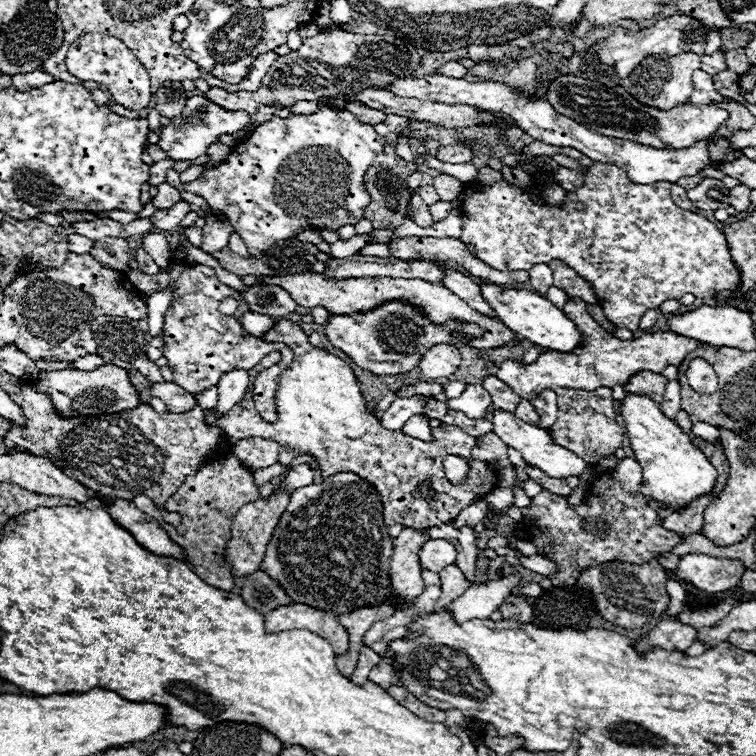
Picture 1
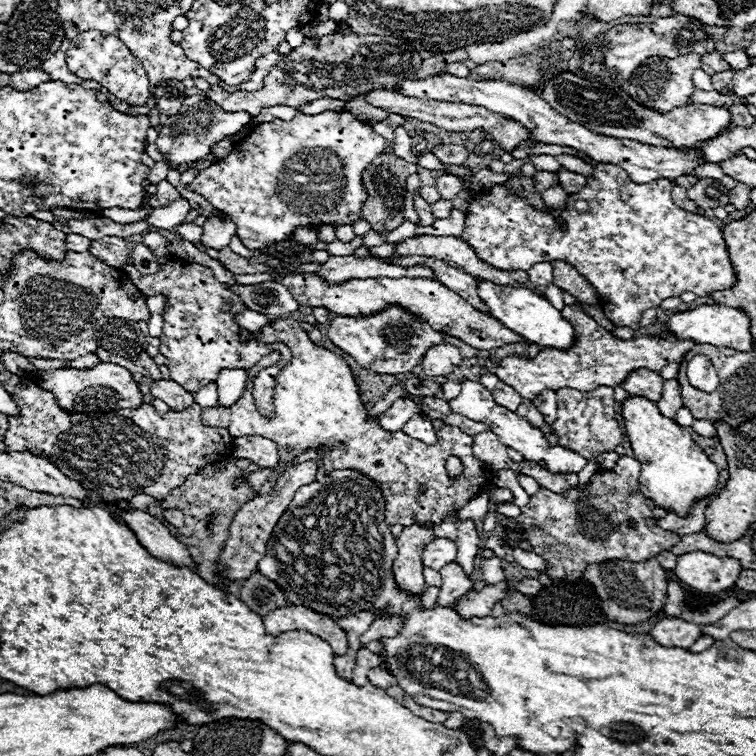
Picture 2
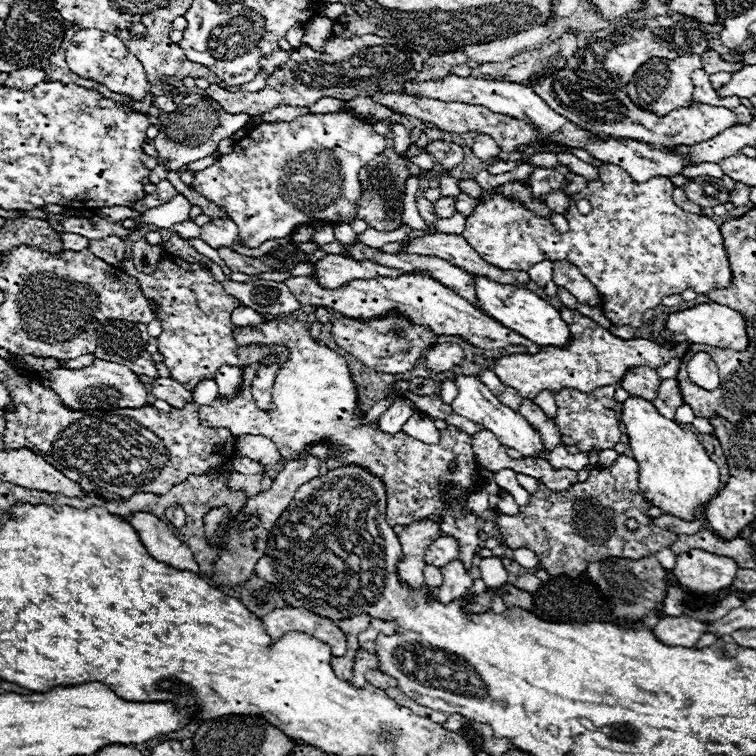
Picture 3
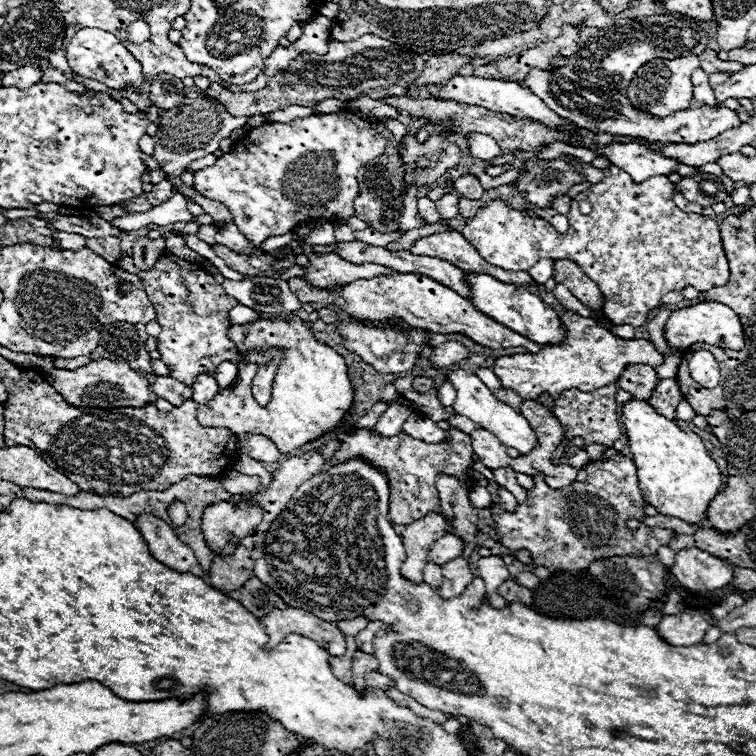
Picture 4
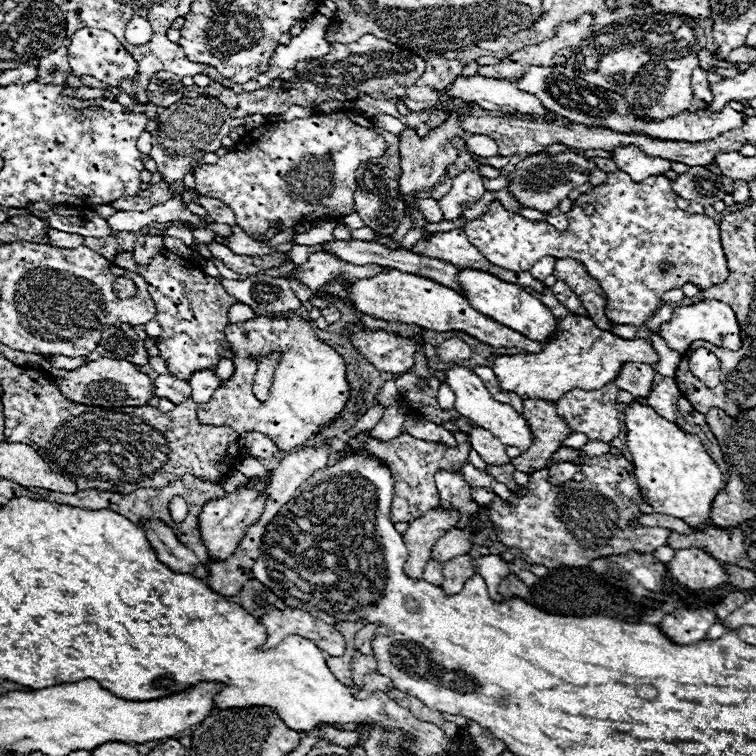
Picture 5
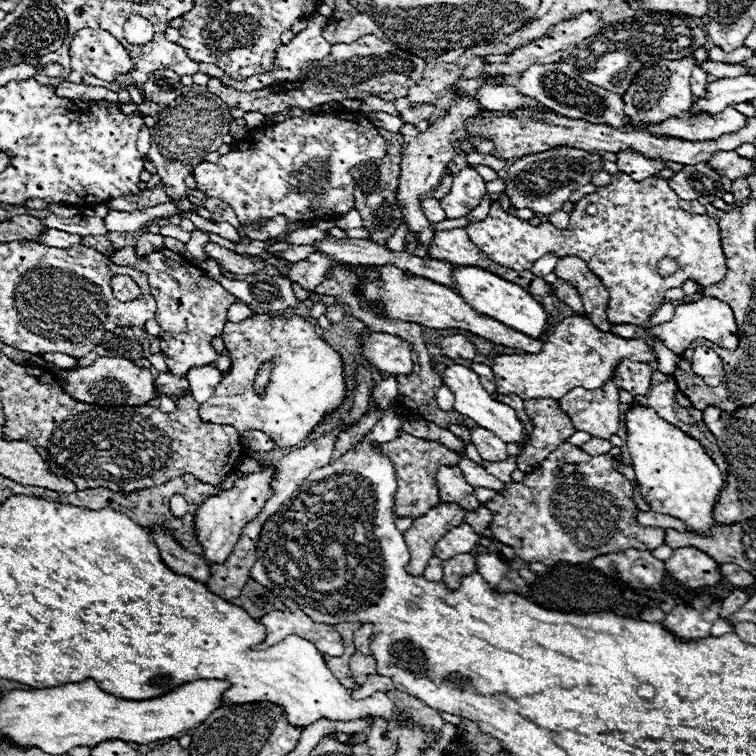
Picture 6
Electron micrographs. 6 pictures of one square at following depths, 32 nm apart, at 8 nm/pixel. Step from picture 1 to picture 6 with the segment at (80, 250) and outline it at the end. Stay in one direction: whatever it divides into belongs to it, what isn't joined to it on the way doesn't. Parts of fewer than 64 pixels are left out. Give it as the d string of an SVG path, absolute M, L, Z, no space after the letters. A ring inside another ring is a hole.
M44 228L38 242L44 246L50 246L50 248L70 248L70 246L80 244L82 238L76 234L64 234L62 230L46 230Z

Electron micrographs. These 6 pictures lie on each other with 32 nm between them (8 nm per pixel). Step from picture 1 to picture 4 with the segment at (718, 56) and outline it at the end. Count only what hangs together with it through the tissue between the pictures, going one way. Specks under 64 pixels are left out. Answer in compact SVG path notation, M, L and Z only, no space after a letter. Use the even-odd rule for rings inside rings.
M706 48L698 58L702 62L704 72L708 72L708 74L712 74L712 72L738 72L738 70L744 68L744 64L740 64L740 62L720 60L718 54L714 50L710 50L710 48Z

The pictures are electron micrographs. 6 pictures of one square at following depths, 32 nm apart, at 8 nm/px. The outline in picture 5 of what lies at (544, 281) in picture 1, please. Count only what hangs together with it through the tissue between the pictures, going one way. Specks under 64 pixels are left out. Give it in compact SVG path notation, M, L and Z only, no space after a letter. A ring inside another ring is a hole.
M540 258L540 262L536 262L536 266L532 266L530 274L538 280L544 280L546 276L550 276L554 272L554 264L556 264L556 258Z

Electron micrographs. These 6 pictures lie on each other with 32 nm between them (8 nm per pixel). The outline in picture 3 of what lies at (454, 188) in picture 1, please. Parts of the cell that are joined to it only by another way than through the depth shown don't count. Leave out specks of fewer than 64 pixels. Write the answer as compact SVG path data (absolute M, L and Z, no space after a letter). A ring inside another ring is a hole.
M443 175L439 178L439 188L443 196L457 196L460 193L458 179Z

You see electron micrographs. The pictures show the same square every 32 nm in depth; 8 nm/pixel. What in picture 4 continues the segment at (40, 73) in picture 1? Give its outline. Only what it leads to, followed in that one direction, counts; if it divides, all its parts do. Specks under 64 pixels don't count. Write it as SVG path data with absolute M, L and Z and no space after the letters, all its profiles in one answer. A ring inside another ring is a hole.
M22 66L18 70L10 70L4 72L2 78L2 86L20 86L20 88L28 88L36 82L40 82L40 70L36 70L34 66Z

